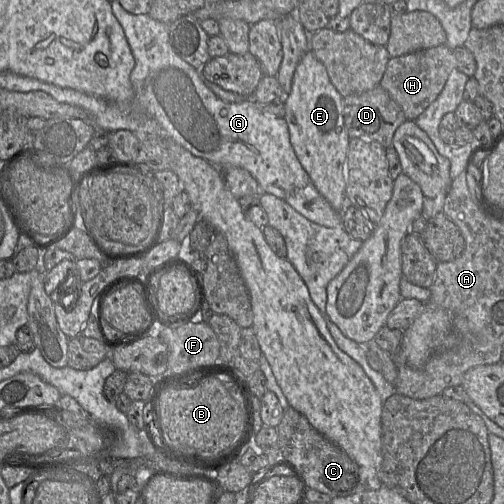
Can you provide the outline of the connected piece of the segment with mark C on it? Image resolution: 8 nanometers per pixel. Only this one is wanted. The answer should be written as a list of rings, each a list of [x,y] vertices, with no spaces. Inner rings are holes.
[[[291,406],[284,410],[283,418],[277,426],[277,433],[280,455],[298,468],[309,488],[327,494],[331,498],[350,496],[367,489],[366,471]]]

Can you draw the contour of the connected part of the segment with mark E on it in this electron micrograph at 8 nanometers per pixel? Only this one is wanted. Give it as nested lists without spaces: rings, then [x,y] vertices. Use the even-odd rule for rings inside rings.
[[[308,51],[298,63],[284,106],[290,143],[299,162],[320,194],[343,215],[347,209],[346,158],[350,140],[344,124],[343,97],[312,51]]]

